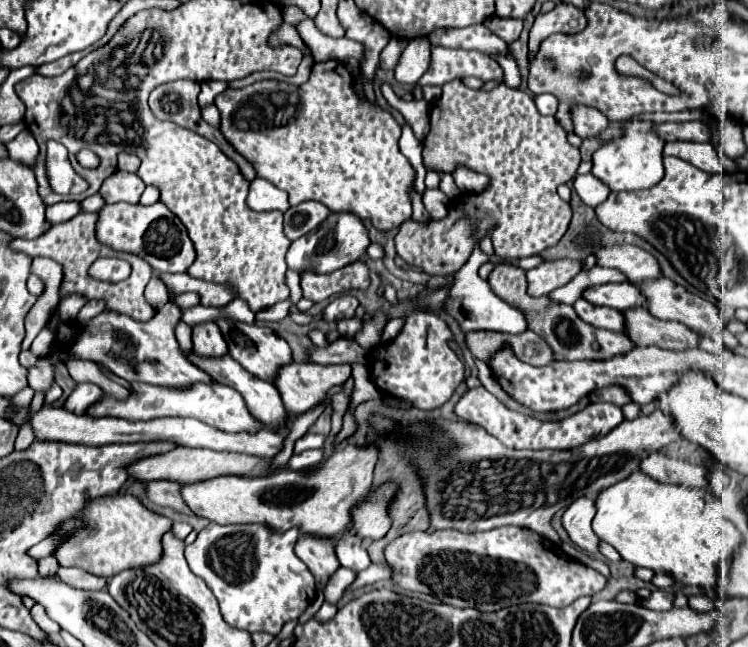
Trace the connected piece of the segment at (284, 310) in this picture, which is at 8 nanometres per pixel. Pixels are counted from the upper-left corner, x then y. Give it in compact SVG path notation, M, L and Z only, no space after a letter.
M285 299L285 301L281 301L281 303L277 303L277 305L269 307L269 309L258 312L255 319L257 321L281 321L281 319L285 319L289 315L289 307L291 307L291 301Z

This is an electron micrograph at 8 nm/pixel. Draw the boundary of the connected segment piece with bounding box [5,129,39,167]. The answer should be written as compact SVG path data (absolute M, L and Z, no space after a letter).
M27 129L21 131L21 135L17 135L17 139L13 139L13 141L9 141L5 147L7 147L7 153L11 159L17 159L29 167L33 167L35 157L39 153L39 145L33 139L33 135L29 135Z

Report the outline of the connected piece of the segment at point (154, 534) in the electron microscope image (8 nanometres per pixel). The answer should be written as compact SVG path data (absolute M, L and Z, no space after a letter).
M129 493L105 495L89 501L85 509L61 523L57 535L65 539L53 551L61 567L79 567L99 577L113 577L129 567L145 567L161 557L161 535L171 529L171 519L153 513L137 497Z

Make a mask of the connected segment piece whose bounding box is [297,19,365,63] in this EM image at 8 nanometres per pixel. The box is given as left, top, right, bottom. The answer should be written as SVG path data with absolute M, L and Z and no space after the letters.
M313 19L301 21L297 25L297 29L299 29L301 39L305 39L305 43L311 47L315 61L357 59L361 63L365 59L365 47L361 43L351 41L347 37L333 39L333 37L321 35L321 31L315 27L315 21Z

